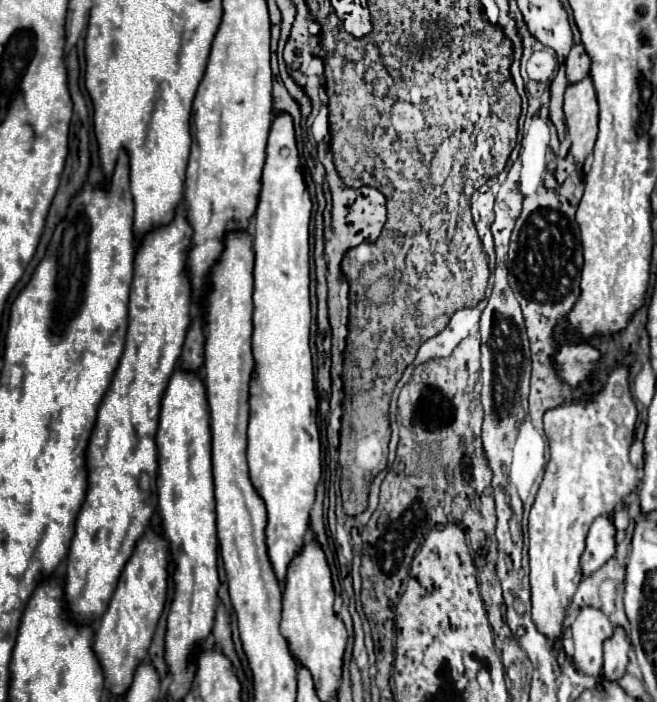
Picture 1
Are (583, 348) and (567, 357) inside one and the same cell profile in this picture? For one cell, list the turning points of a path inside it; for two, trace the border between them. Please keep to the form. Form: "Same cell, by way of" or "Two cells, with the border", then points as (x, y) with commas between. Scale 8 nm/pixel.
Same cell, by way of (575, 351)

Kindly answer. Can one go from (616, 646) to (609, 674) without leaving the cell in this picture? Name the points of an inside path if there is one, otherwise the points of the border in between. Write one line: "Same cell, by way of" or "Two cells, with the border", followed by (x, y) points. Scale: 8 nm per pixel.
Same cell, by way of (613, 660)

